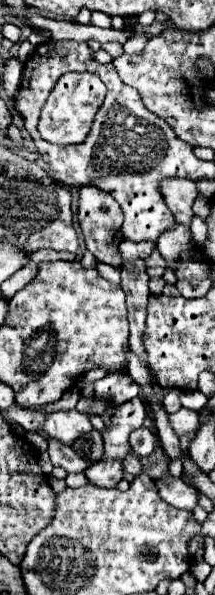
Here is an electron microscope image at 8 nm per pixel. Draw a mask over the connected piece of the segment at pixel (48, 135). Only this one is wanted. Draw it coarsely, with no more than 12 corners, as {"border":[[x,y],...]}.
{"border":[[91,72],[61,76],[41,137],[83,142],[107,94]]}

